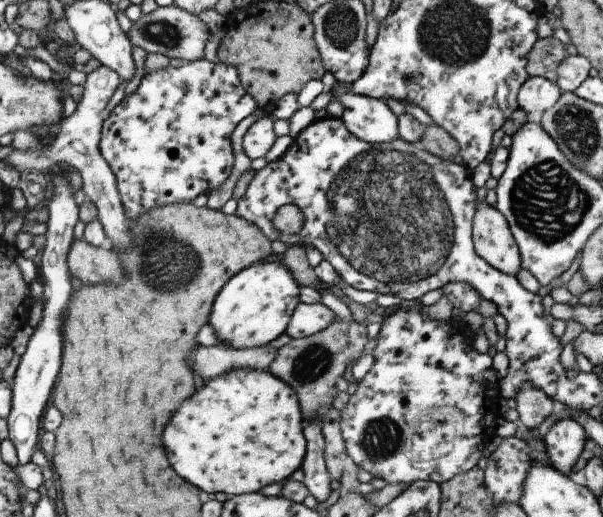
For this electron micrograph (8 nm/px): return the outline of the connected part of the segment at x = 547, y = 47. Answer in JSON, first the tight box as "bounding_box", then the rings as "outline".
{"bounding_box":[526,37,568,83],"outline":[[[555,37],[538,39],[528,56],[526,70],[529,77],[542,77],[557,83],[557,68],[565,58],[568,58],[565,46]]]}

